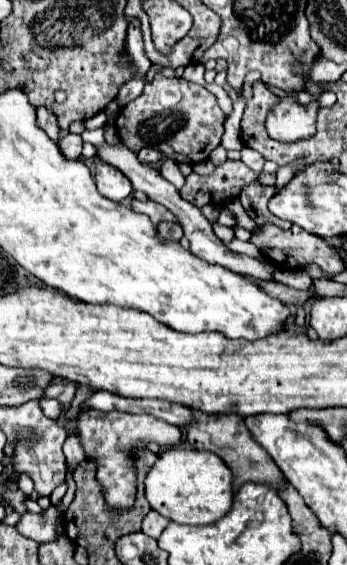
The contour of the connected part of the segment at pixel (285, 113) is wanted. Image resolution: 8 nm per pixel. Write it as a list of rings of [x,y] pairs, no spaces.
[[[301,64],[295,66],[295,74],[303,74],[303,90],[313,96],[315,102],[309,104],[299,104],[293,96],[279,98],[279,102],[269,110],[265,128],[269,136],[277,142],[297,142],[297,140],[309,140],[313,138],[315,130],[315,120],[319,112],[319,94],[323,92],[323,86],[313,82],[309,78],[311,70],[305,70]]]

